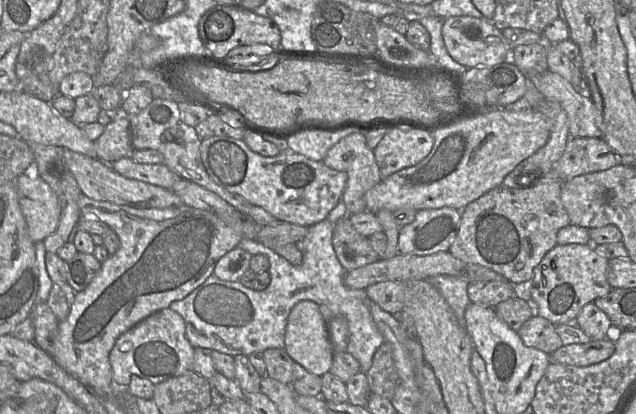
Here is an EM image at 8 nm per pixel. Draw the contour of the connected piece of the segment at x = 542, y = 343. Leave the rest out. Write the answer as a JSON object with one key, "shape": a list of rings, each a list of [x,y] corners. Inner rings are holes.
{"shape":[[[537,314],[525,322],[517,333],[527,347],[539,349],[547,354],[563,345],[556,332],[556,326]]]}

